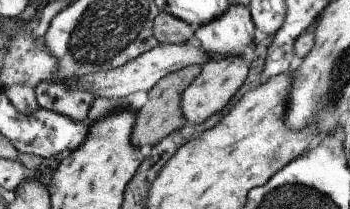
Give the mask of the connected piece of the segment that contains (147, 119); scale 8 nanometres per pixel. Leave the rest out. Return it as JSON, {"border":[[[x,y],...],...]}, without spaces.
{"border":[[[190,65],[175,70],[166,76],[163,76],[154,83],[154,86],[147,90],[147,100],[145,104],[138,109],[135,114],[134,124],[130,133],[130,144],[135,148],[140,146],[153,146],[160,142],[166,134],[174,130],[181,129],[186,125],[186,120],[180,112],[180,99],[182,91],[198,76],[201,66]]]}

